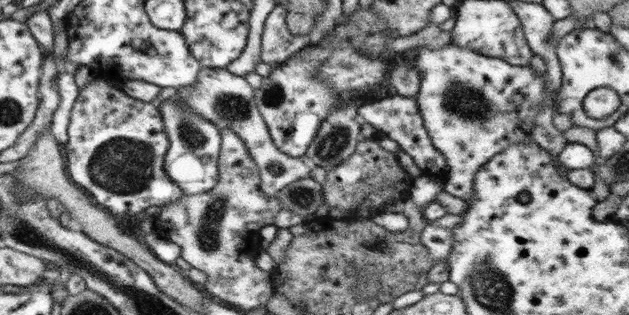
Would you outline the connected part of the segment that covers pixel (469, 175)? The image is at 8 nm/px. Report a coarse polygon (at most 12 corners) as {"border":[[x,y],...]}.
{"border":[[455,43],[404,51],[446,158],[473,199],[480,167],[535,143],[545,75]]}

